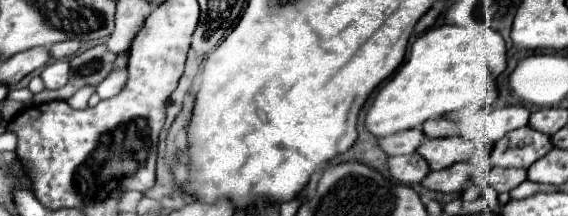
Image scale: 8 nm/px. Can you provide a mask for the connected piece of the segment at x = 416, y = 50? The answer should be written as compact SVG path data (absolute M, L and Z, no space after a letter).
M450 24L432 28L412 44L410 58L380 88L368 110L366 126L376 136L390 136L420 128L426 120L460 110L474 100L484 100L484 106L492 104L498 98L496 78L504 70L506 42L496 30L488 26L484 30L470 30Z

